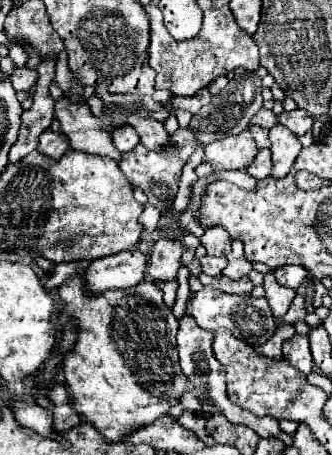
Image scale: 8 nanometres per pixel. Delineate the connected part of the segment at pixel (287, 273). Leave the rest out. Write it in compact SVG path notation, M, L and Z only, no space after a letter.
M289 265L289 267L279 267L275 269L275 277L283 287L291 287L297 289L301 281L307 279L307 271L299 265Z

